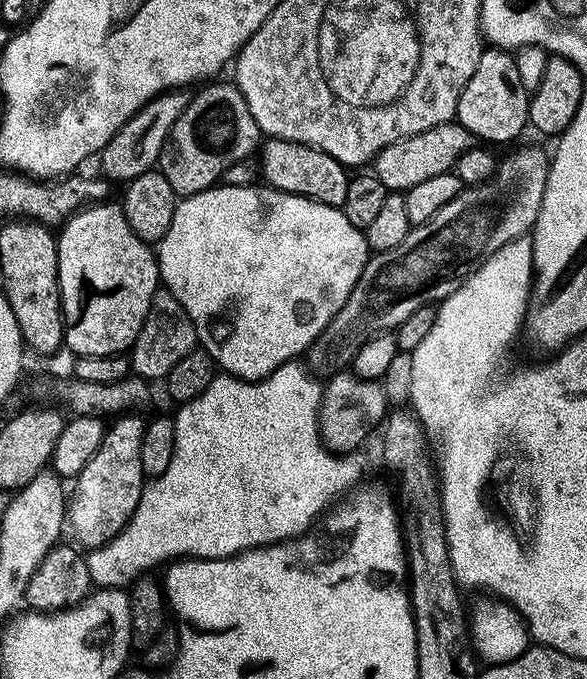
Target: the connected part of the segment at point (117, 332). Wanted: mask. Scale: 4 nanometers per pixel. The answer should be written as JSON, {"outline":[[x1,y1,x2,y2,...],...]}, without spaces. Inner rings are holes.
{"outline":[[105,202,81,208,65,220,56,236,60,308,64,311,64,343,76,356,118,356,131,349,150,310,151,300,161,287,158,256,130,230,123,207]]}

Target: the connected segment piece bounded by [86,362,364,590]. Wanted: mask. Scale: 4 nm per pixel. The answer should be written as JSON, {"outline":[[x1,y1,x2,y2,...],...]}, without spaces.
{"outline":[[289,362,278,370,274,370,263,380,239,380,237,376,218,374,202,390,198,398,189,404,179,405,175,413,176,433,174,434,174,458,170,458,170,466,161,476,151,477,144,485,134,514,128,519,128,525,102,548,91,549,86,559,90,566,90,578,97,589,118,588,127,589,133,582,155,564,175,561,177,558,195,558,198,560,224,560,227,556,239,556,252,548,265,548,267,544,283,544,285,540,295,540,304,535,323,517,324,513,337,503,345,494,353,491,361,483,364,476,364,464,352,454,337,454,324,447,320,439,320,393,322,384,319,379,303,363]]}

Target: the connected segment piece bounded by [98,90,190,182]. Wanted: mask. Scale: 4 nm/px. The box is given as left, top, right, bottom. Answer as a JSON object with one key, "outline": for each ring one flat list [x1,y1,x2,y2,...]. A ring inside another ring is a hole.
{"outline":[[173,90,155,96,116,131,114,138,110,138,110,142,106,142,106,146,98,154,98,161,100,160,101,170,105,172,101,173,109,181,127,182,138,178,138,174,153,171,159,165,160,155,164,149,164,143,168,141,170,130,174,122,178,122,182,110,186,110,188,105,190,96,186,93,187,91,184,90]]}

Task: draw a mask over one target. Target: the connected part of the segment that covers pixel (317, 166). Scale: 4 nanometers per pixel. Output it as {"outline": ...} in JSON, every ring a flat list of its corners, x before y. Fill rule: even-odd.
{"outline":[[268,138,263,141,258,152,259,156,258,172,262,180,264,176,263,183,267,187,277,192,305,196,331,208,343,209,350,172,345,165,339,164,330,154,298,142]]}

